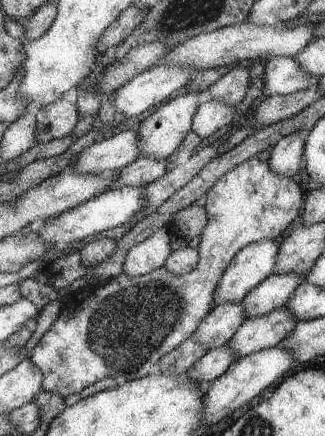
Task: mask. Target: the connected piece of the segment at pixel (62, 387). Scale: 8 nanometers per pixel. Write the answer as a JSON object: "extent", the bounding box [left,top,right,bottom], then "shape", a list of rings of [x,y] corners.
{"extent":[29,156,303,399],"shape":[[[257,156],[231,169],[207,191],[206,196],[204,209],[207,211],[207,225],[201,233],[198,247],[200,259],[194,271],[186,275],[174,275],[161,267],[138,277],[127,277],[125,273],[121,273],[109,280],[105,286],[87,286],[65,299],[59,317],[39,339],[29,357],[43,371],[44,391],[57,393],[59,397],[66,399],[107,377],[123,376],[127,382],[152,373],[167,353],[194,336],[199,325],[211,313],[215,306],[215,291],[219,289],[219,281],[238,253],[251,243],[279,239],[291,228],[291,221],[295,221],[303,205],[299,185],[291,179],[285,179],[283,175],[273,173],[269,161],[259,161]]]}

